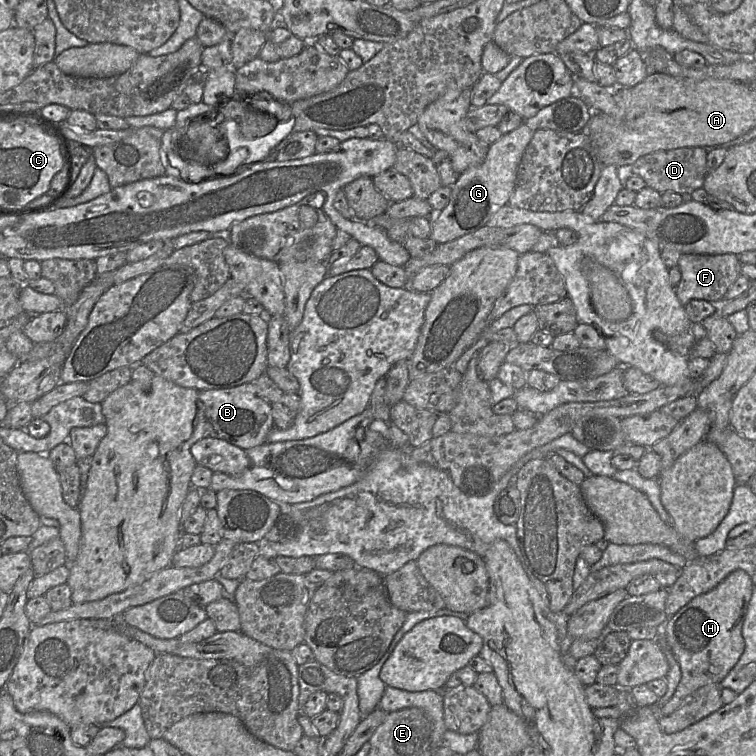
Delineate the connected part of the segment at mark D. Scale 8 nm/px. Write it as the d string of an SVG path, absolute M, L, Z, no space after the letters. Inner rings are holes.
M704 147L659 150L640 157L632 164L617 168L622 173L623 178L638 175L645 181L648 187L660 193L673 191L683 196L690 196L694 190L703 186L708 173L707 155L708 152Z

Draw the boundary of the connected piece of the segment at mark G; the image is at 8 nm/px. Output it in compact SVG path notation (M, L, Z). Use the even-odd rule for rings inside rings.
M524 123L489 145L488 153L480 165L472 166L458 175L451 186L450 199L439 212L429 215L430 238L437 244L444 244L485 226L491 216L502 206L508 204L516 183L518 166L522 155L535 131Z

